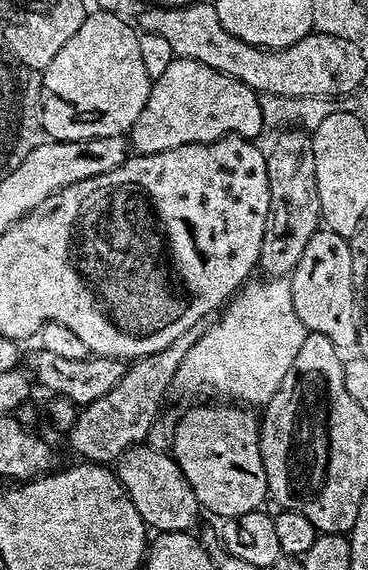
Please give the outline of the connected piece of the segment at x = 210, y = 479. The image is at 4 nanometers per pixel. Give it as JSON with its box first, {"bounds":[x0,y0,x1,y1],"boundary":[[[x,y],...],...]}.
{"bounds":[172,405,268,519],"boundary":[[[198,405],[195,409],[190,409],[178,421],[178,426],[174,429],[174,449],[172,448],[172,456],[177,461],[180,471],[184,475],[184,479],[188,479],[188,483],[192,487],[192,491],[196,495],[199,506],[203,510],[206,509],[210,513],[215,513],[218,519],[235,517],[236,515],[244,515],[245,513],[253,513],[263,508],[262,500],[267,500],[268,490],[266,487],[266,472],[264,471],[264,463],[260,455],[260,443],[258,442],[258,426],[259,418],[256,416],[255,410],[250,407],[226,407],[230,409],[213,409],[210,405]]]}

